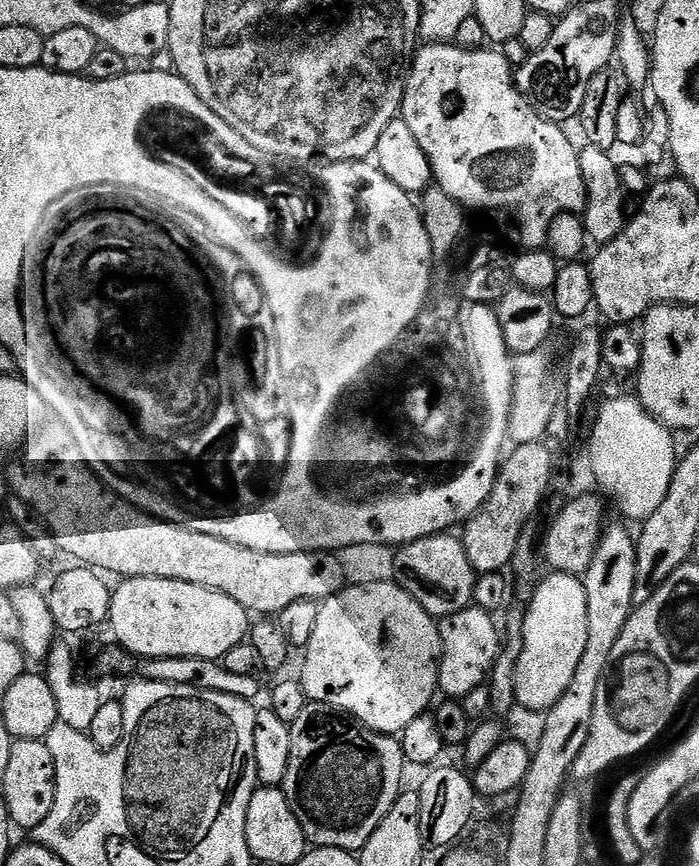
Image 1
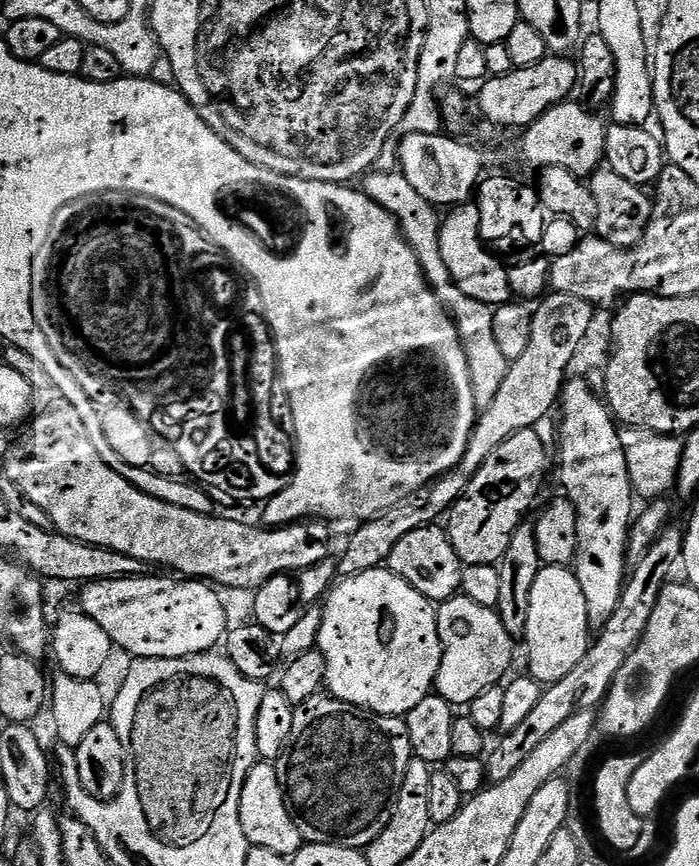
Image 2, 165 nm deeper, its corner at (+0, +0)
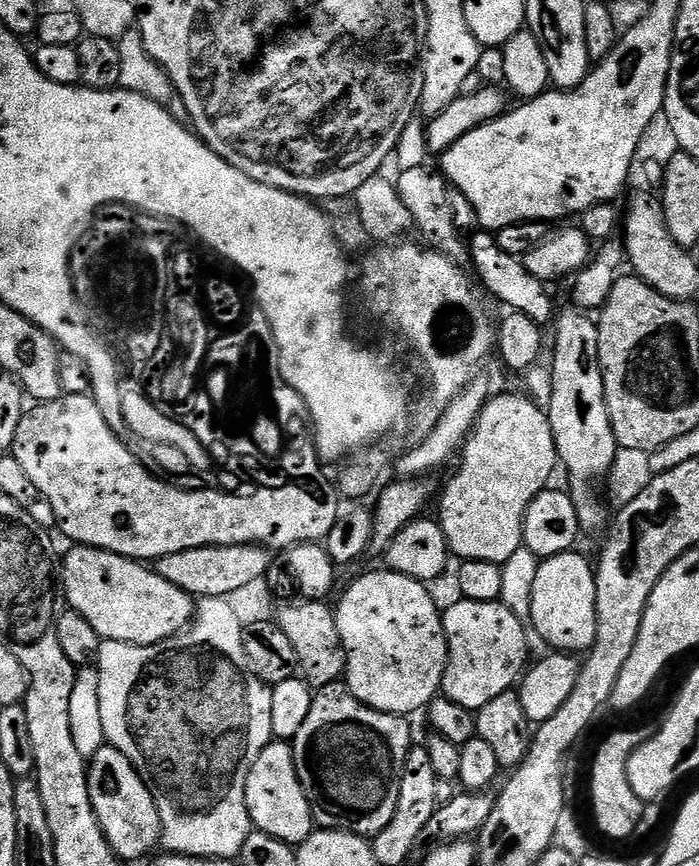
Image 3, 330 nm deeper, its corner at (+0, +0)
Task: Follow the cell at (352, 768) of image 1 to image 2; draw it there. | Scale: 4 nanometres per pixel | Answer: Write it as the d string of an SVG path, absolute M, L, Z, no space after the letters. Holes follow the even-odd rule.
M321 694L310 698L305 704L296 705L294 730L290 730L288 745L285 746L278 761L282 790L286 798L286 806L290 810L290 818L294 818L294 826L298 826L302 838L309 844L333 844L343 848L367 849L368 844L374 842L374 838L378 838L378 834L382 834L382 830L386 830L386 826L394 814L394 806L398 794L402 790L402 782L406 778L406 766L410 766L413 758L410 734L407 733L407 722L404 718L379 716L376 712L366 712L362 708L355 708L353 704L337 700L331 694Z

